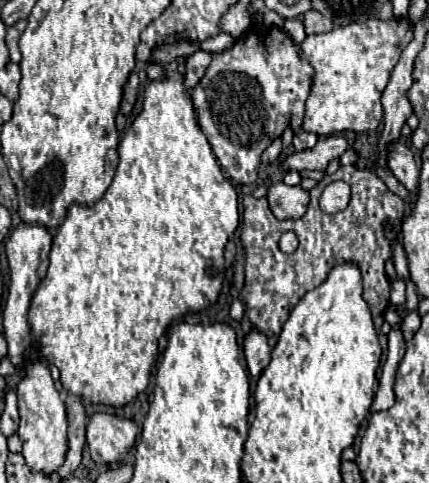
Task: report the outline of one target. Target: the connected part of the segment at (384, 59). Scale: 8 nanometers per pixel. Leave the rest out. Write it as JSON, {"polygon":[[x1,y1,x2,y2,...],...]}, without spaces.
{"polygon":[[371,17,365,23,355,23,337,27,329,33,317,33,317,35,307,35,307,39,301,43,301,55,307,59,315,73,313,73,313,87,305,103,305,119,303,119,303,129,317,133,317,135,333,135,341,131,371,131,381,123,383,109,381,109,381,93,389,81,389,75,399,61,401,51,409,41,413,39,413,23,405,17,393,17,389,21,381,21]]}

